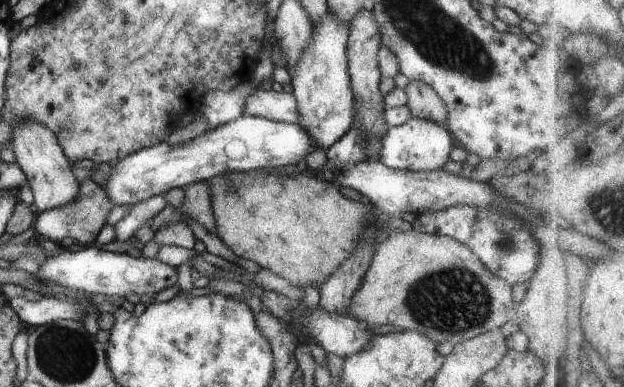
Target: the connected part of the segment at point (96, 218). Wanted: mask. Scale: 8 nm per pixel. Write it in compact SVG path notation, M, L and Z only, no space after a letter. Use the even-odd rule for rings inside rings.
M86 179L80 184L76 204L64 205L64 207L56 207L56 209L38 213L33 230L36 237L38 237L37 240L48 239L61 245L64 238L70 237L76 242L76 246L91 246L95 244L96 236L106 224L108 213L114 206L114 203L110 201L110 197L104 193L102 187L91 179Z

